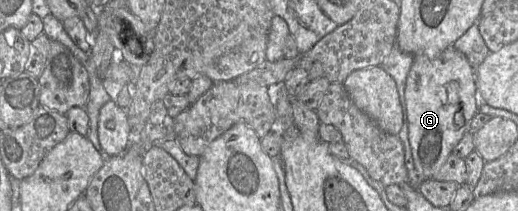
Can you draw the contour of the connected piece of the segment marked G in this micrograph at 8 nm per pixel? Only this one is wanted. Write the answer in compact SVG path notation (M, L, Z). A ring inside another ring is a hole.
M453 45L439 56L430 59L415 55L404 89L407 109L408 139L416 170L425 179L431 179L440 170L453 148L470 130L470 123L478 113L479 97L476 91L475 70L467 57ZM451 81L459 83L458 102L450 103L447 86Z

